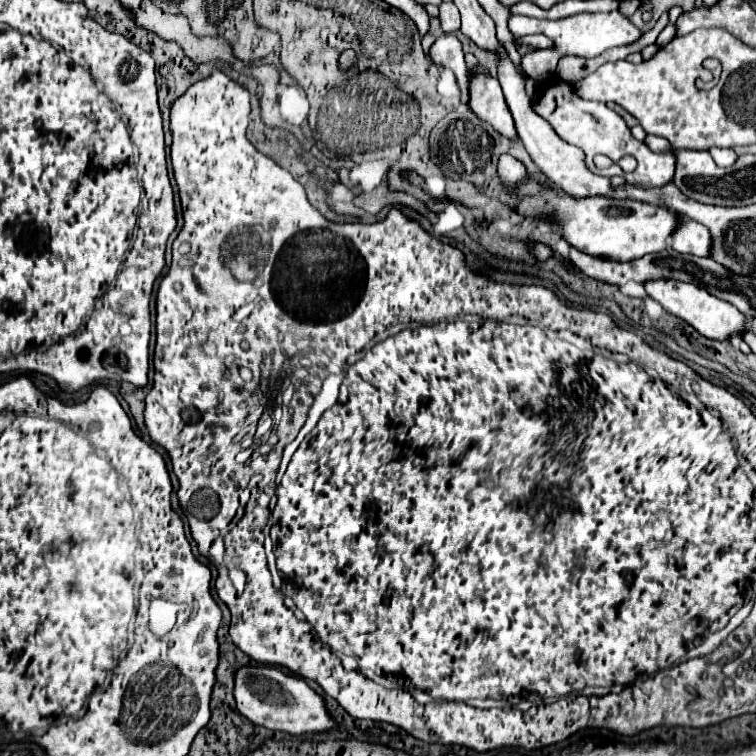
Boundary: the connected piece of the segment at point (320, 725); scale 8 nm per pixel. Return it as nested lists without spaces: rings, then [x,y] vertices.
[[[242,667],[236,671],[234,683],[236,707],[254,725],[262,725],[270,731],[280,731],[292,737],[338,729],[336,719],[326,709],[326,701],[310,689],[302,677],[282,673],[276,667]]]

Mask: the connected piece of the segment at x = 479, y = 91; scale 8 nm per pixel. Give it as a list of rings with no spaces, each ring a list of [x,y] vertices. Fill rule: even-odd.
[[[482,75],[470,79],[470,107],[478,119],[492,125],[502,137],[518,141],[514,119],[506,107],[506,99],[496,77]]]

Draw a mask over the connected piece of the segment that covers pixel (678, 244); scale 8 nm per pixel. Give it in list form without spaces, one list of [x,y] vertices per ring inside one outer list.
[[[676,213],[676,229],[670,235],[670,247],[678,253],[690,253],[690,255],[710,255],[710,231],[696,223],[692,217],[686,217],[684,213]]]

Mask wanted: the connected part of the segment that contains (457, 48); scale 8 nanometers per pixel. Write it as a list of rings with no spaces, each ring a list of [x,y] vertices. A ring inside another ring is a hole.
[[[446,33],[440,35],[428,53],[428,59],[444,69],[450,69],[456,75],[456,81],[460,85],[462,91],[462,101],[468,103],[468,67],[464,63],[464,53],[462,53],[462,45],[456,39],[456,35]]]

